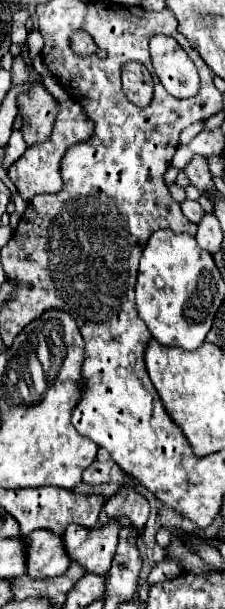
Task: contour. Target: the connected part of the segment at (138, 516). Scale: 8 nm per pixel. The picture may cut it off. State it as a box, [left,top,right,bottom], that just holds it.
[98,486,150,534]

